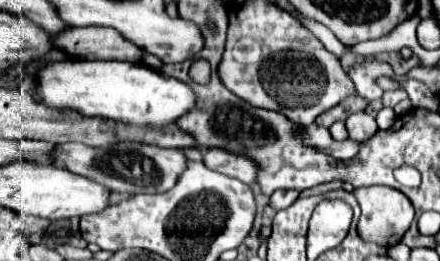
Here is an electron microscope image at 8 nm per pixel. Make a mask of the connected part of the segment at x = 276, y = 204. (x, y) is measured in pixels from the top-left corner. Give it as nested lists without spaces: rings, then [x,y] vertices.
[[[276,190],[276,192],[270,196],[270,206],[272,206],[274,210],[284,210],[284,208],[288,208],[296,198],[298,198],[298,192],[296,192],[296,190]]]

